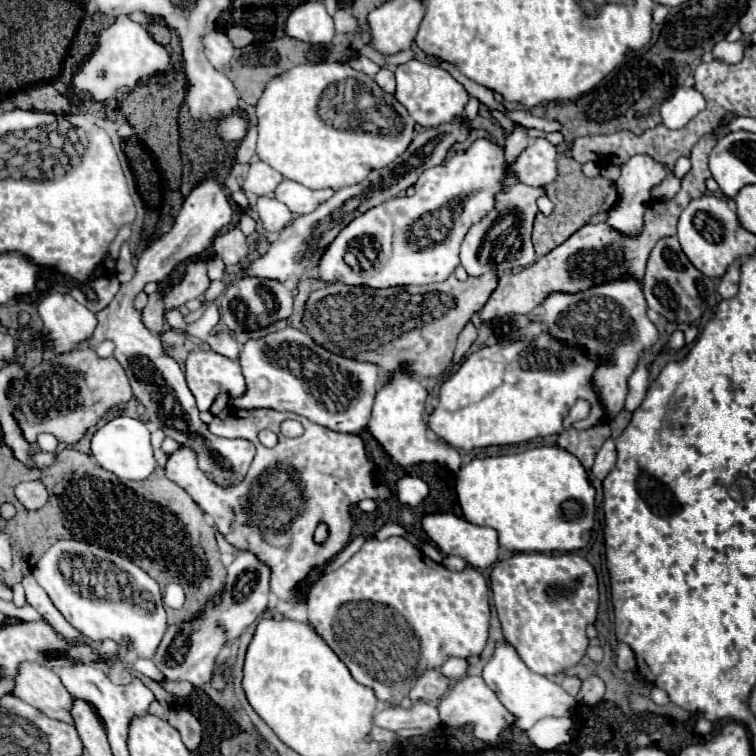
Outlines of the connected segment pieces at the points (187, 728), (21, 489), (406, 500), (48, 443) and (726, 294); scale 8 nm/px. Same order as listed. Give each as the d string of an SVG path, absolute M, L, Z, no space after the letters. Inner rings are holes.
M152 702L149 707L149 713L158 715L162 719L167 719L168 723L170 723L172 727L176 727L178 733L182 735L184 745L186 745L188 749L196 749L196 747L200 745L200 739L202 739L202 737L200 737L200 731L202 731L202 729L200 729L198 719L186 710L171 710L160 707L161 705L157 702Z
M28 481L28 483L20 483L16 487L16 499L26 509L40 509L48 501L48 493L40 481Z
M404 475L402 479L398 479L396 483L396 495L398 501L404 505L417 506L421 503L429 492L425 492L424 481L420 477L410 477Z
M40 433L38 445L40 445L42 451L48 451L48 453L56 453L58 451L58 441L50 433Z
M736 261L732 267L728 267L728 271L724 273L720 285L718 285L718 293L722 299L732 299L738 293L738 277L740 277L740 263Z

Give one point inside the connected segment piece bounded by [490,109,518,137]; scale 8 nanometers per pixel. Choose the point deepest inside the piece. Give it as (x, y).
(504, 121)

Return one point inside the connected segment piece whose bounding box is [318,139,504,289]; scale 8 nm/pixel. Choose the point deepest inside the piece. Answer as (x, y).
(415, 240)

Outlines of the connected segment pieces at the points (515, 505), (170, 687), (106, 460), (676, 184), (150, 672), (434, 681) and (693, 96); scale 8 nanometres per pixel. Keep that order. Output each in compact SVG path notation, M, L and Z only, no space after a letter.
M561 447L525 448L522 453L474 458L456 475L456 493L464 519L474 525L498 531L500 547L512 553L550 553L578 551L588 545L594 527L594 485L580 461Z
M164 681L162 687L176 697L186 697L192 691L192 685L188 681Z
M116 411L116 415L112 415L104 425L100 425L96 429L96 433L90 439L90 449L92 449L90 457L100 467L118 475L120 479L142 481L156 469L148 425L136 417L130 417L130 415L120 413L120 411Z
M669 172L662 183L658 185L658 199L672 199L680 191L680 181L676 175Z
M136 659L136 661L132 663L132 667L134 667L136 671L140 671L142 675L146 675L146 677L154 679L156 683L164 681L164 675L160 673L160 669L156 669L156 663L154 663L154 661L150 661L150 659Z
M428 669L414 685L414 689L410 691L410 699L412 701L440 701L440 697L444 697L444 693L448 693L450 689L450 679L446 675L440 673L440 669Z
M684 85L674 93L674 101L666 101L660 107L662 123L670 129L684 127L696 113L700 113L706 107L706 101L700 91L694 89L694 85Z

